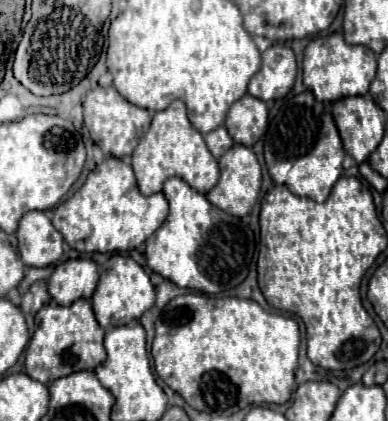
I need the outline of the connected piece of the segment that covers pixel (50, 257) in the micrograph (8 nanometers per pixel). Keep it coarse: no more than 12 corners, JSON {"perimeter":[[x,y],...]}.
{"perimeter":[[44,212],[18,226],[26,266],[50,266],[62,256],[62,234]]}

